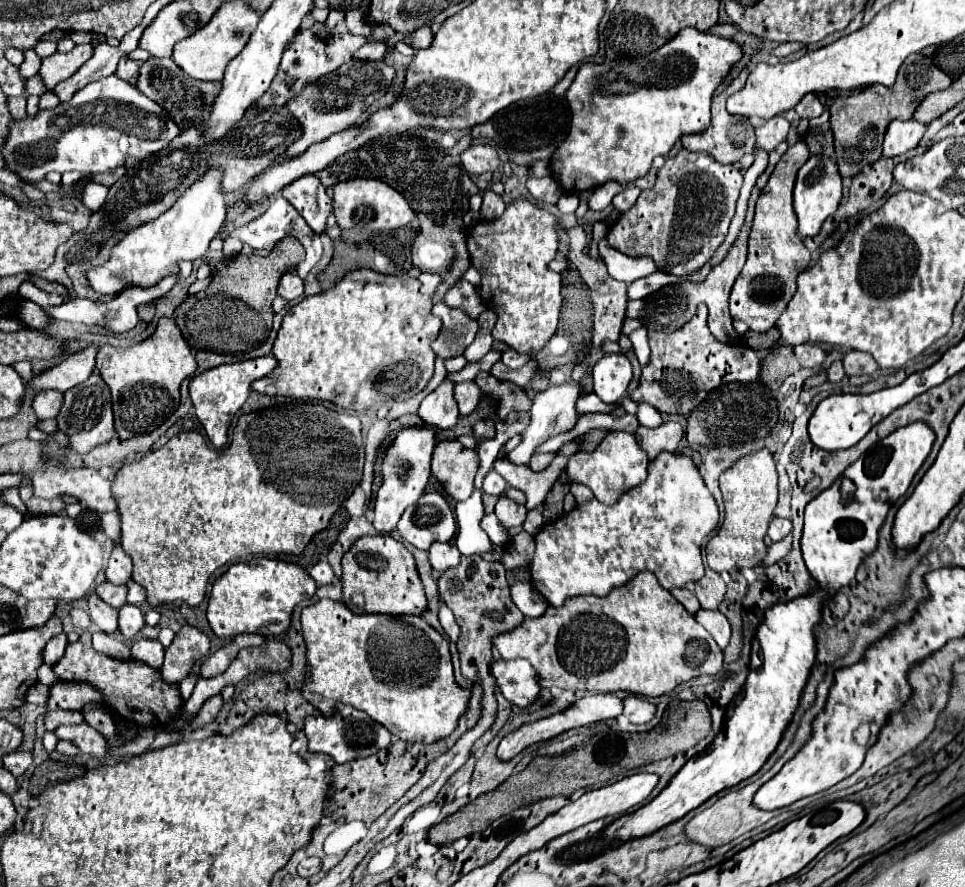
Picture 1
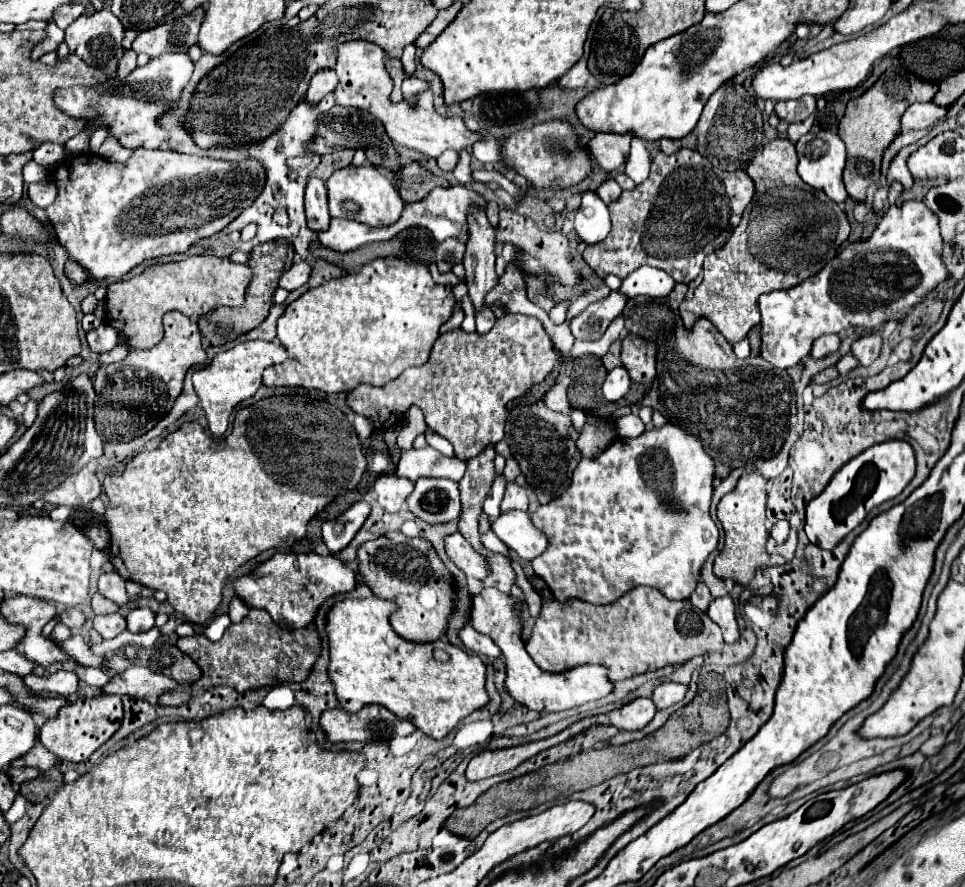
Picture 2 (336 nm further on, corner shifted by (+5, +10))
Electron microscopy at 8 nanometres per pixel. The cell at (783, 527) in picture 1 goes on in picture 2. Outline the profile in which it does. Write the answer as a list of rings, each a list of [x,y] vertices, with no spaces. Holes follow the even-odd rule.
[[[778,520],[778,522],[772,526],[770,536],[776,540],[776,544],[782,544],[782,542],[786,540],[786,536],[788,536],[788,530],[790,530],[788,520]]]

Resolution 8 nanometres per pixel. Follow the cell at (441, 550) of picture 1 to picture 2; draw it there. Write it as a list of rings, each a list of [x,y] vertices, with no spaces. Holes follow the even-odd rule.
[[[454,532],[454,534],[446,536],[444,548],[446,548],[446,554],[450,556],[450,560],[452,560],[466,576],[472,576],[472,578],[478,578],[478,580],[484,580],[484,576],[488,576],[488,564],[486,564],[486,560],[484,560],[484,556],[480,556],[480,554],[468,544],[468,540],[466,540],[460,532]]]

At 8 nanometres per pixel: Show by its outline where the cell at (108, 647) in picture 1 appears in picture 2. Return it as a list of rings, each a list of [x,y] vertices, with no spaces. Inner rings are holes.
[[[68,608],[68,610],[62,610],[60,622],[66,624],[68,628],[76,628],[76,626],[80,626],[84,622],[84,614],[78,608]]]

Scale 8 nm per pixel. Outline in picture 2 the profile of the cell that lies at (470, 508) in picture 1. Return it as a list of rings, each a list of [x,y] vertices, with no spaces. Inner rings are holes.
[[[486,532],[482,536],[482,544],[488,548],[488,550],[494,550],[494,552],[500,552],[504,556],[508,556],[508,548],[504,548],[504,544],[500,544],[500,540],[496,538],[494,532]]]

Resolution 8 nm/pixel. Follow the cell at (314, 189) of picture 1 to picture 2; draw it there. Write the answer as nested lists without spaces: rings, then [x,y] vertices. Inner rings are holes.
[[[310,176],[306,184],[306,218],[308,228],[312,228],[314,232],[324,232],[330,222],[326,182],[316,176]]]

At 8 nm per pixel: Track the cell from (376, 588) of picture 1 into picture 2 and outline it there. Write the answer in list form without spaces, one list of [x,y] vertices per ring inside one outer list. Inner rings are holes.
[[[388,532],[376,540],[368,540],[358,548],[358,566],[356,566],[356,574],[362,582],[368,584],[368,588],[374,592],[374,596],[382,598],[382,600],[390,600],[396,602],[398,610],[396,614],[390,616],[390,626],[394,628],[396,634],[400,634],[406,640],[412,642],[432,642],[438,640],[448,626],[448,616],[450,616],[450,606],[452,606],[452,592],[454,592],[454,578],[452,574],[444,568],[444,564],[438,560],[438,554],[434,552],[432,544],[424,538],[408,538],[402,532]],[[422,584],[428,584],[434,588],[436,592],[436,606],[432,610],[426,610],[424,606],[420,606],[418,602],[418,590]]]

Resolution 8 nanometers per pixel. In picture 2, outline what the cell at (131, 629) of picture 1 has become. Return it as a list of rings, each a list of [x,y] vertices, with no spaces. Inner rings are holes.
[[[134,608],[126,620],[130,632],[148,632],[154,626],[154,612],[150,608]]]

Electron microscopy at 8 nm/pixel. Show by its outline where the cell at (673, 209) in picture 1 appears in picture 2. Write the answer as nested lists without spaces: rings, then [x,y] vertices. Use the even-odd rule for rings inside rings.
[[[682,148],[676,154],[658,152],[652,160],[652,172],[648,180],[638,184],[630,192],[622,192],[618,200],[608,204],[612,218],[610,236],[596,246],[586,246],[582,256],[600,278],[606,278],[608,274],[626,278],[636,268],[648,264],[668,272],[676,282],[690,284],[700,274],[704,258],[728,242],[734,228],[740,224],[742,212],[752,202],[754,192],[754,182],[744,170],[716,170],[710,166],[708,160],[704,160],[704,156],[690,148]]]

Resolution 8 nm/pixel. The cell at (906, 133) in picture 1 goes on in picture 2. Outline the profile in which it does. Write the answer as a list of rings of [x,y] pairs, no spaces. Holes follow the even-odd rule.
[[[932,102],[926,104],[912,104],[902,116],[900,116],[900,130],[926,130],[946,118],[948,108],[936,106]]]

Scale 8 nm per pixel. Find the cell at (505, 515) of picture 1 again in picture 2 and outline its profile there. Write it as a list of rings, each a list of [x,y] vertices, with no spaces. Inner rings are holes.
[[[508,482],[500,510],[502,510],[502,512],[528,510],[528,496],[526,496],[526,490],[524,490],[522,486],[518,486],[516,482]]]

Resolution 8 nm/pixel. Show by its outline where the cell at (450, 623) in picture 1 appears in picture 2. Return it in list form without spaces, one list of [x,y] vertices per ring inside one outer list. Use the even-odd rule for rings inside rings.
[[[466,624],[460,632],[458,632],[462,644],[466,650],[476,652],[476,654],[484,654],[488,658],[498,658],[500,656],[500,648],[496,648],[496,644],[492,640],[488,640],[488,636],[476,632],[470,624]]]

